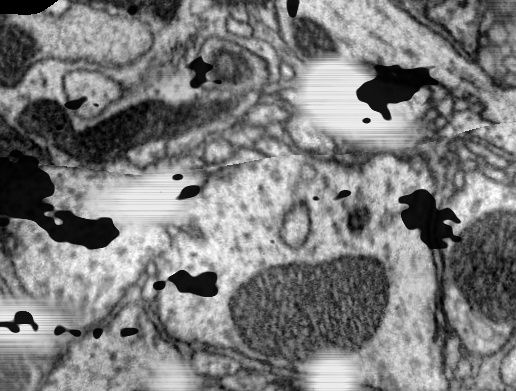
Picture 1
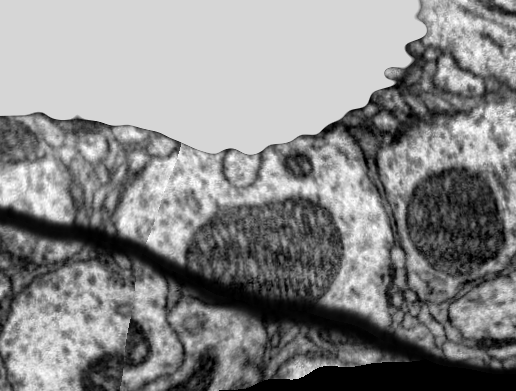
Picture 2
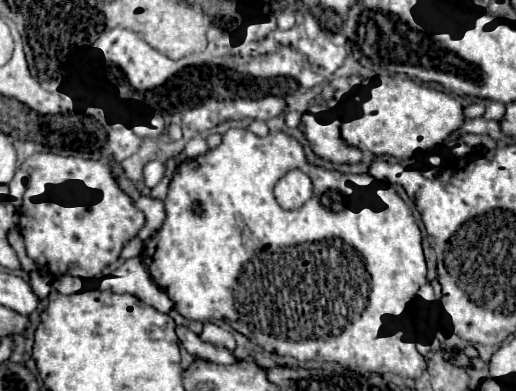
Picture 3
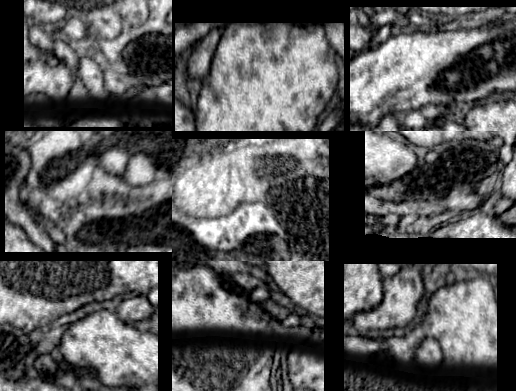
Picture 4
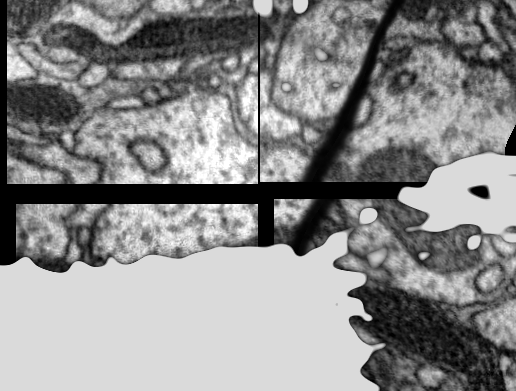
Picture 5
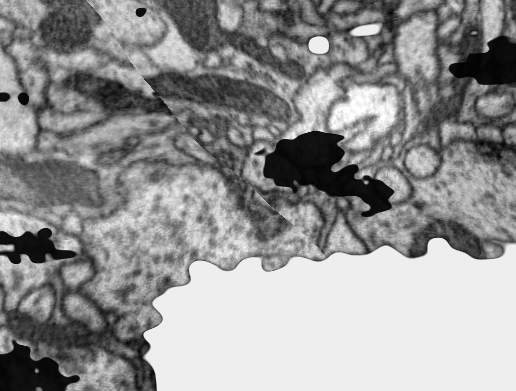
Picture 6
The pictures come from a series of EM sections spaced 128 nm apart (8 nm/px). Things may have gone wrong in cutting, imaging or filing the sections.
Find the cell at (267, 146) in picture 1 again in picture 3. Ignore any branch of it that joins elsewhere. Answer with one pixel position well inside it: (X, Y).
(513, 227)

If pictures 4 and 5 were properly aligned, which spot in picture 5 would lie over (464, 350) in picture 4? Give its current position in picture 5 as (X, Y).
(210, 135)

